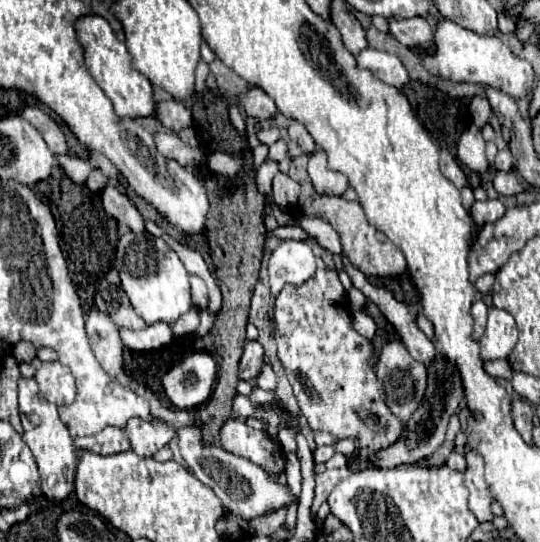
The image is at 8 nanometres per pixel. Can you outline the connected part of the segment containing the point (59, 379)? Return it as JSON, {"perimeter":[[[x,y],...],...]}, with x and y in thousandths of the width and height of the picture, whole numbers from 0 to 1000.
{"perimeter":[[[109,666],[80,670],[69,681],[65,699],[72,707],[76,725],[83,729],[83,736],[91,744],[124,747],[139,736],[139,699],[135,699],[128,677],[113,673]]]}

